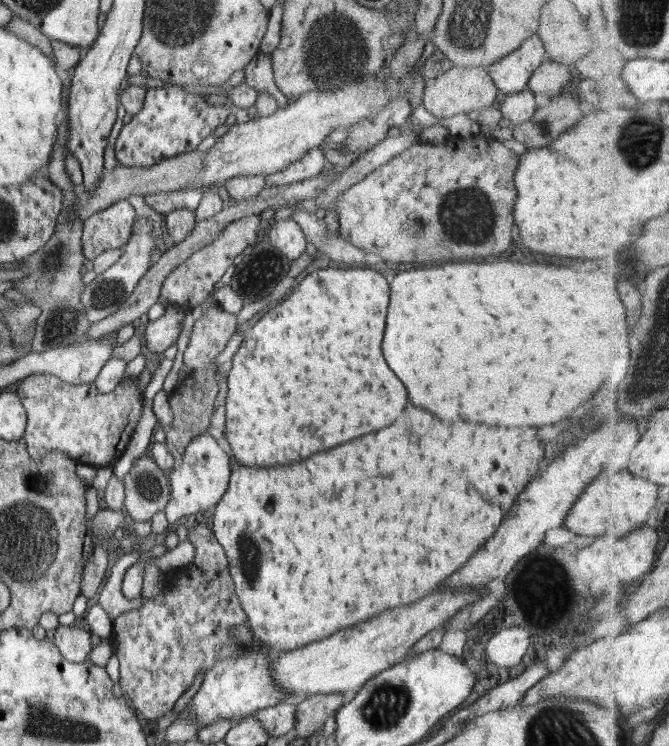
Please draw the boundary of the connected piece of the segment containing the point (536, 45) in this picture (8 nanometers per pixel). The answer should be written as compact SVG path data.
M538 35L528 38L520 48L487 66L495 88L500 96L524 90L530 75L547 59L544 45Z

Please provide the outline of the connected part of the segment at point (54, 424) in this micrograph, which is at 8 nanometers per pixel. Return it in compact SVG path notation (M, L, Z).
M48 373L22 379L17 395L27 414L22 443L32 459L42 459L48 451L68 455L90 466L114 466L126 450L144 405L144 390L138 388L138 376L126 379L109 393L100 394L94 382L70 384Z

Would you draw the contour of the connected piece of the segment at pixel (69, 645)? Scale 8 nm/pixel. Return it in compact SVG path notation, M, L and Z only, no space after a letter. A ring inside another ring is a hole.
M58 625L55 631L54 645L66 660L80 663L89 658L96 640L89 632L78 625Z

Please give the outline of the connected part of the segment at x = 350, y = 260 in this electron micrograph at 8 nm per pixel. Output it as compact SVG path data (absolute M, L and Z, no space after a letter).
M296 207L291 218L300 224L310 247L319 256L330 256L332 260L338 260L338 264L363 266L368 250L362 250L352 242L344 240L339 231L329 234L327 224L314 213L298 210Z

